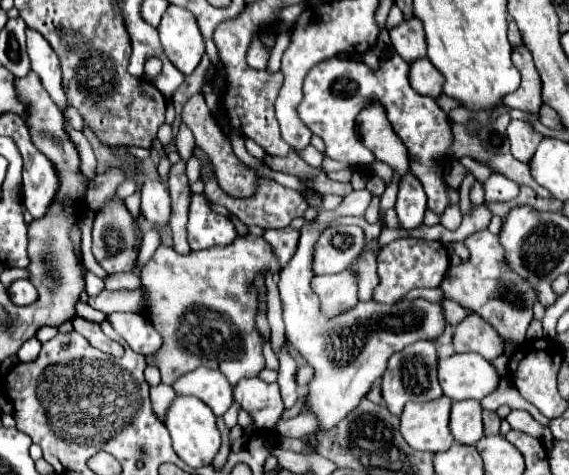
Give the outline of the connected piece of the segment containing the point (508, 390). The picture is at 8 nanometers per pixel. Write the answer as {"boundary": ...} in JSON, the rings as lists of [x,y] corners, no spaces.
{"boundary":[[[502,378],[497,389],[484,397],[481,400],[482,408],[490,411],[496,411],[499,406],[510,406],[511,410],[523,409],[528,412],[537,420],[540,424],[548,426],[550,420],[544,418],[544,416],[536,409],[536,407],[526,401],[519,392],[516,390],[514,384],[509,378]]]}

